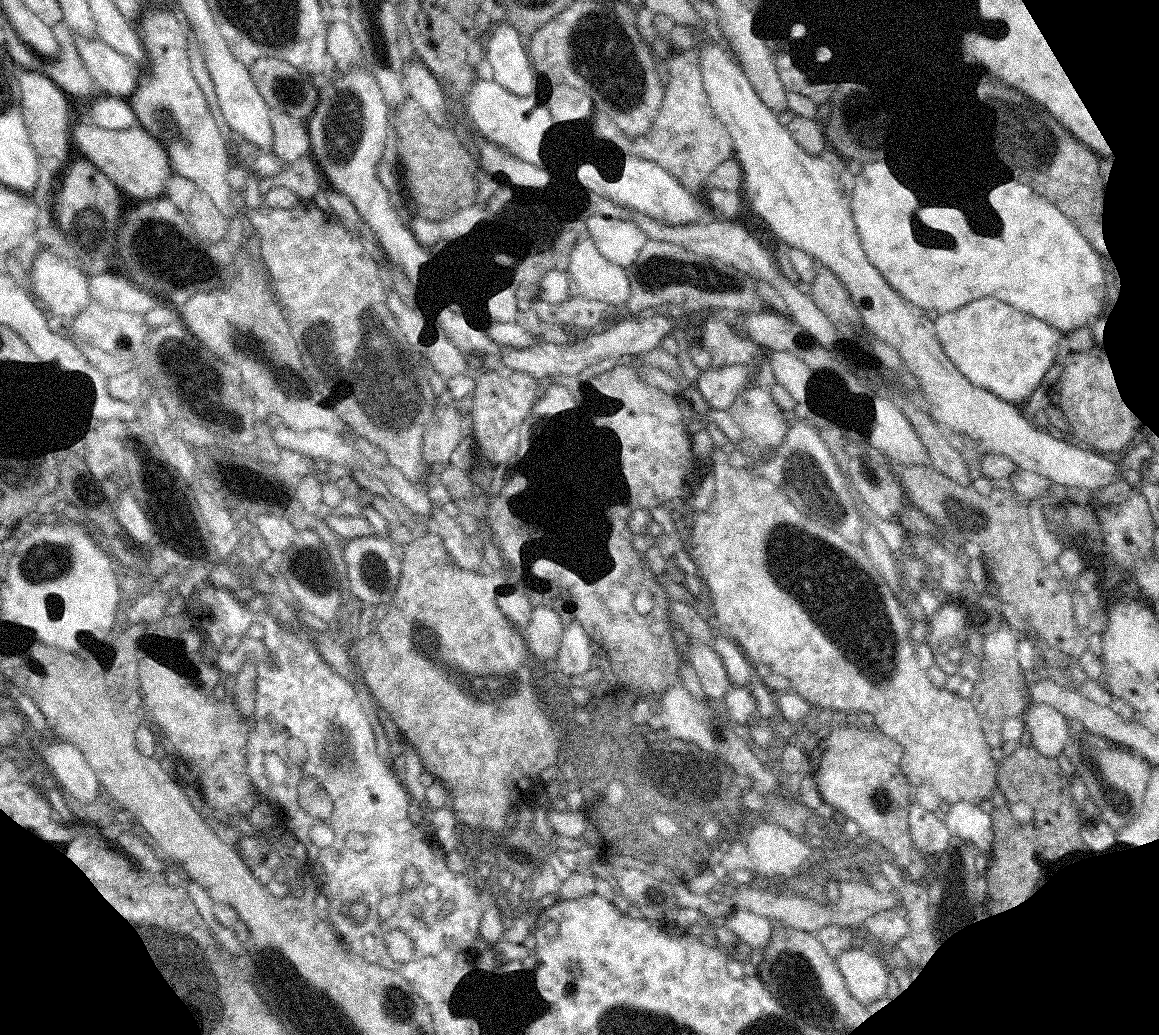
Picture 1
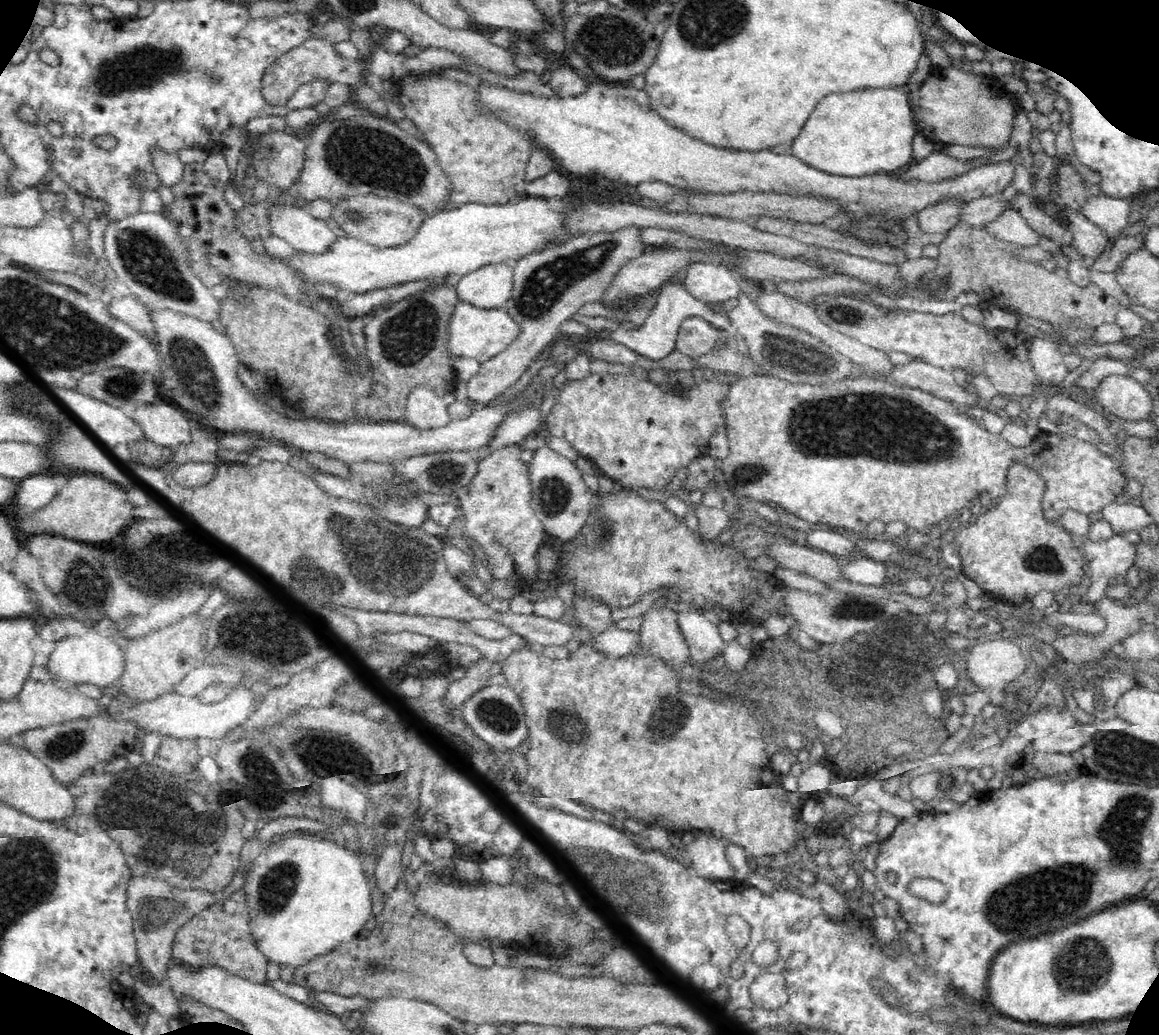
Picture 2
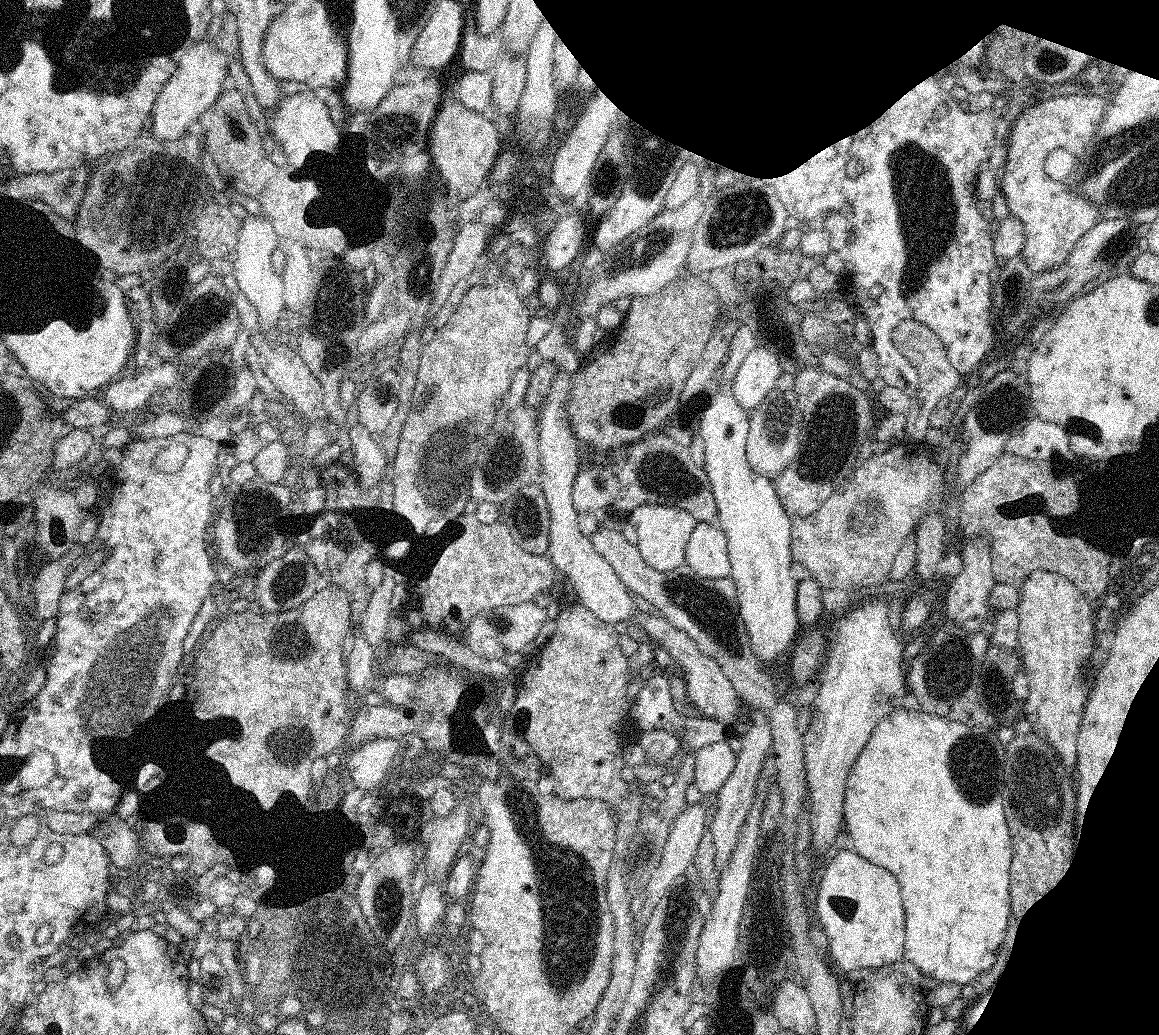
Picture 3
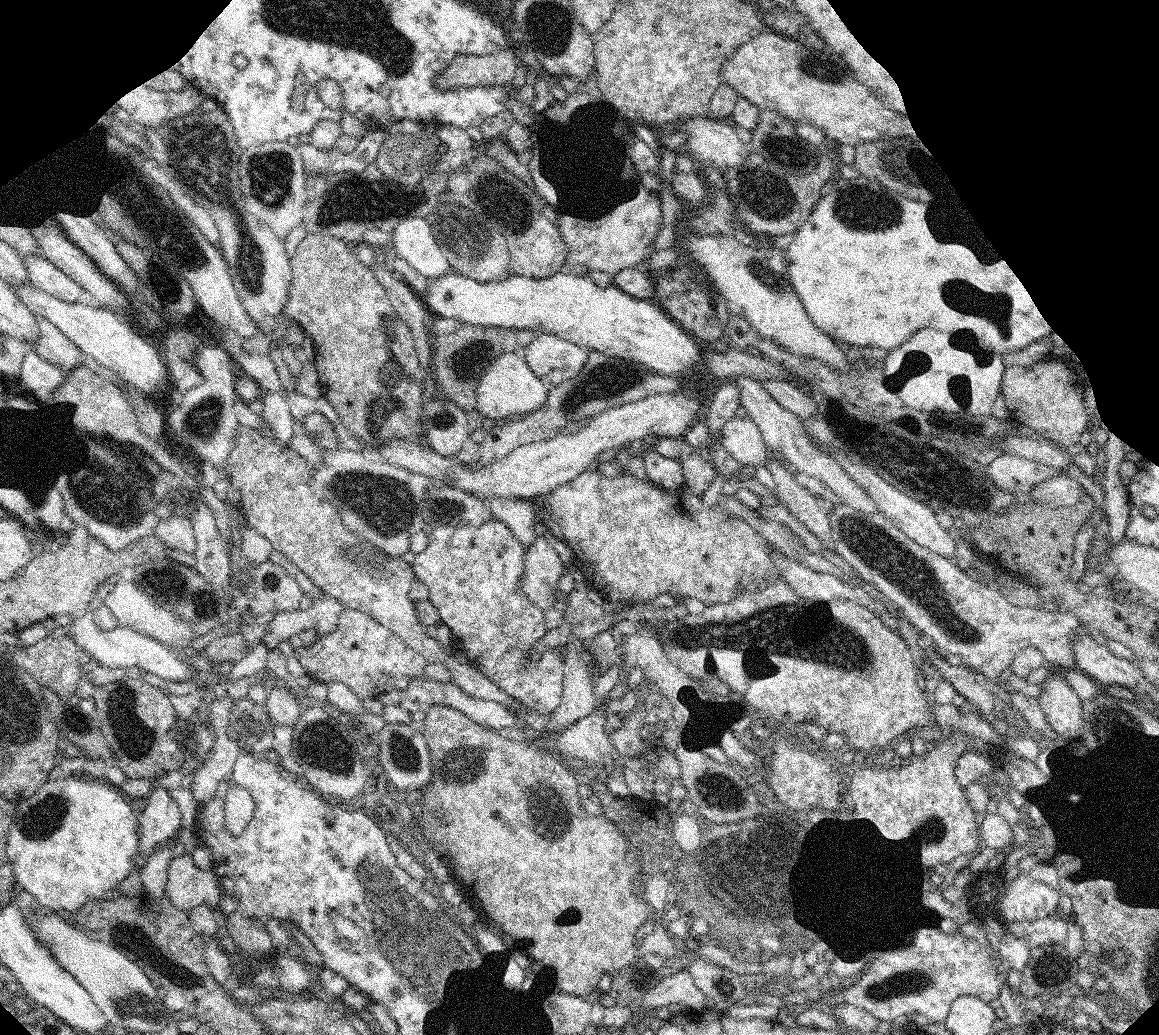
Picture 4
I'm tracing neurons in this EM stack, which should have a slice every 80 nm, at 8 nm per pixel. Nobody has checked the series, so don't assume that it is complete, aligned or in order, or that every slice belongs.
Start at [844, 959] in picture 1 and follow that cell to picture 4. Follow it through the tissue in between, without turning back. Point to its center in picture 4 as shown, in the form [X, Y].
[970, 1018]

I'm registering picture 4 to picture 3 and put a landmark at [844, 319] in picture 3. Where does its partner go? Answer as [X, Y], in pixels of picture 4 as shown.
[401, 133]

